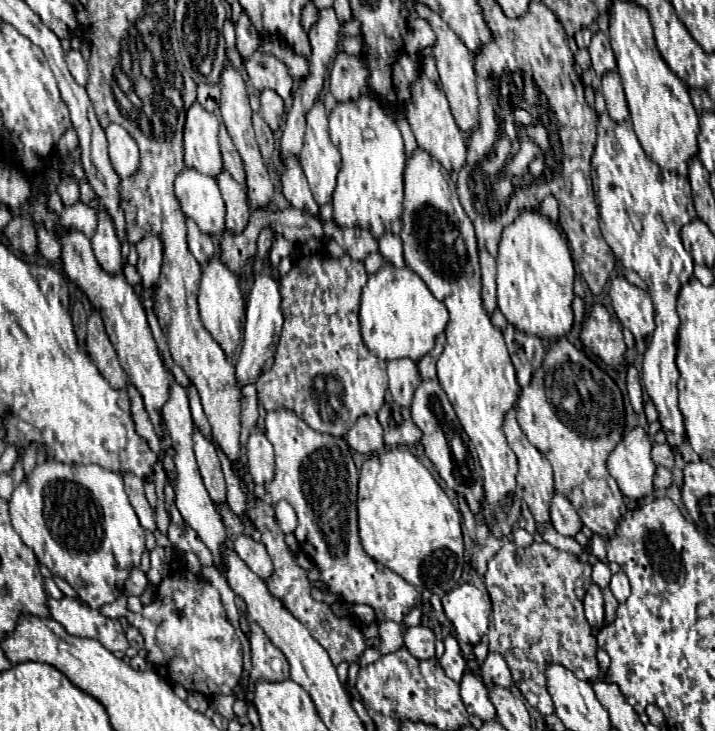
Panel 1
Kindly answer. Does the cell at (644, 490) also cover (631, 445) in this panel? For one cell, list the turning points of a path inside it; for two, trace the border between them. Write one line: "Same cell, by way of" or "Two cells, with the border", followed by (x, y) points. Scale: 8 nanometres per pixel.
Same cell, by way of (644, 468)

